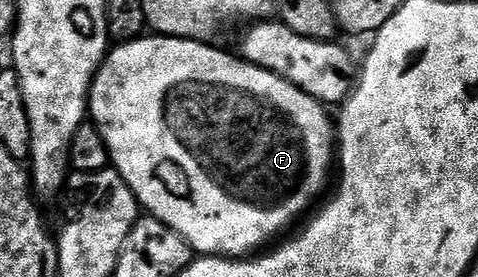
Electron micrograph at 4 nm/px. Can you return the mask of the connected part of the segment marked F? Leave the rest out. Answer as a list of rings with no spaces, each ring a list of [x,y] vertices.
[[[140,36],[137,38],[132,38],[130,42],[121,42],[118,43],[108,53],[107,57],[104,58],[103,63],[99,66],[99,70],[95,73],[95,79],[91,81],[91,97],[89,99],[89,118],[96,128],[99,129],[99,134],[105,140],[107,145],[107,156],[110,162],[110,165],[117,171],[119,175],[125,180],[125,184],[129,184],[129,188],[135,194],[135,199],[138,200],[140,207],[150,217],[161,220],[165,224],[169,224],[169,228],[173,228],[181,236],[185,236],[185,240],[192,246],[196,252],[196,255],[199,256],[226,256],[236,260],[246,259],[248,256],[254,255],[256,252],[262,251],[263,245],[266,242],[274,243],[282,230],[290,231],[292,227],[296,225],[295,221],[298,220],[299,214],[306,215],[308,211],[312,209],[311,201],[322,192],[323,189],[328,186],[333,178],[333,163],[337,158],[337,130],[333,125],[333,118],[329,115],[328,107],[324,106],[322,102],[318,102],[313,96],[309,96],[305,92],[301,92],[301,88],[297,88],[293,84],[289,84],[289,80],[285,80],[281,76],[277,76],[273,72],[269,72],[265,68],[260,66],[254,66],[251,62],[245,62],[242,58],[236,56],[234,53],[226,54],[223,50],[218,50],[217,47],[211,46],[215,44],[208,44],[203,40],[196,40],[194,38],[169,38],[166,36]]]

